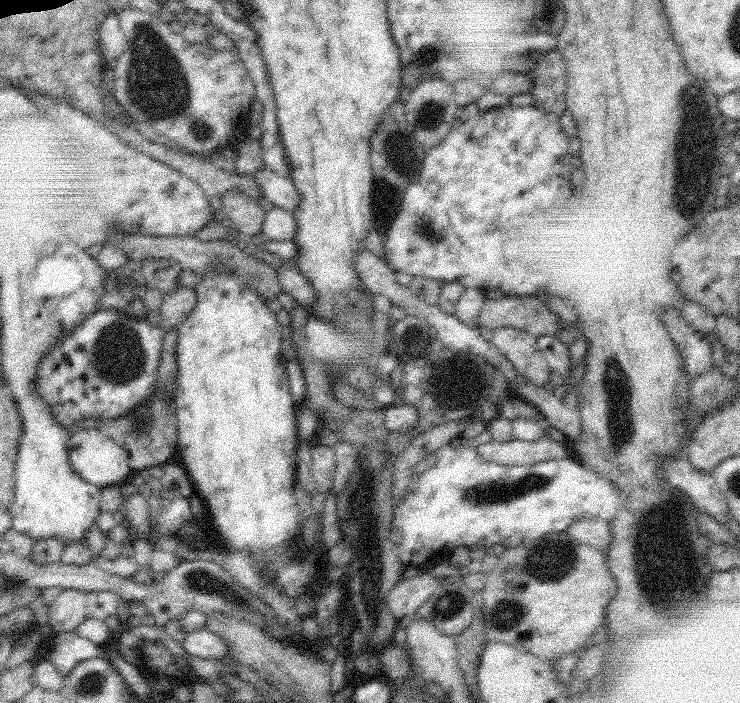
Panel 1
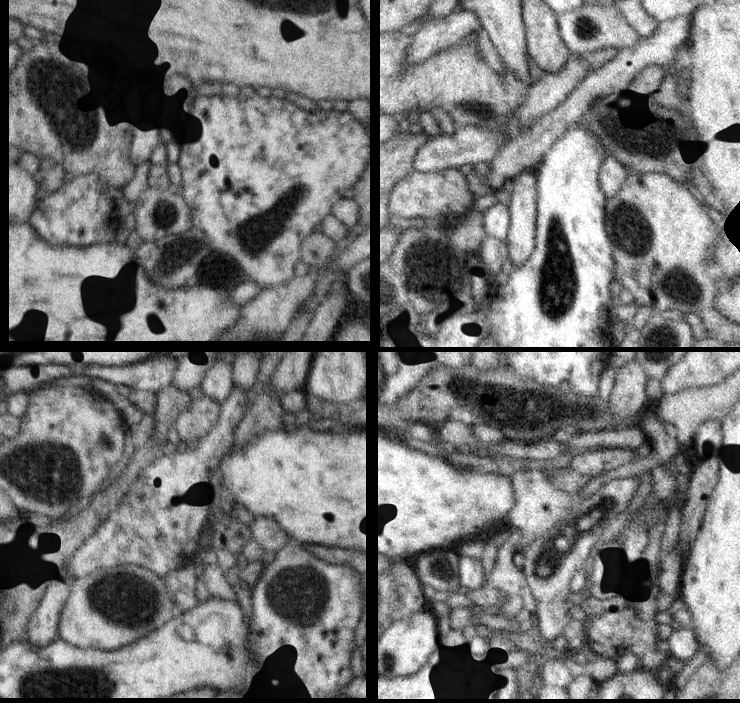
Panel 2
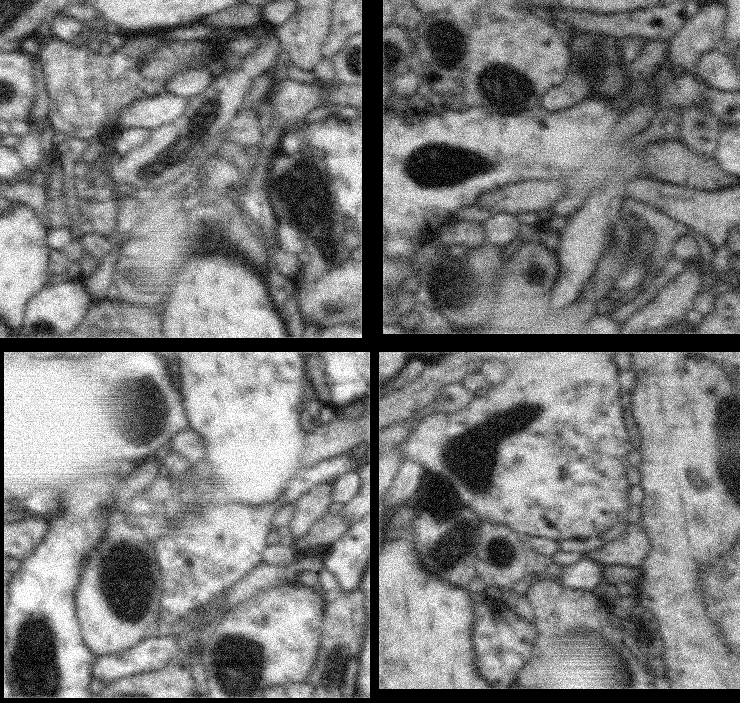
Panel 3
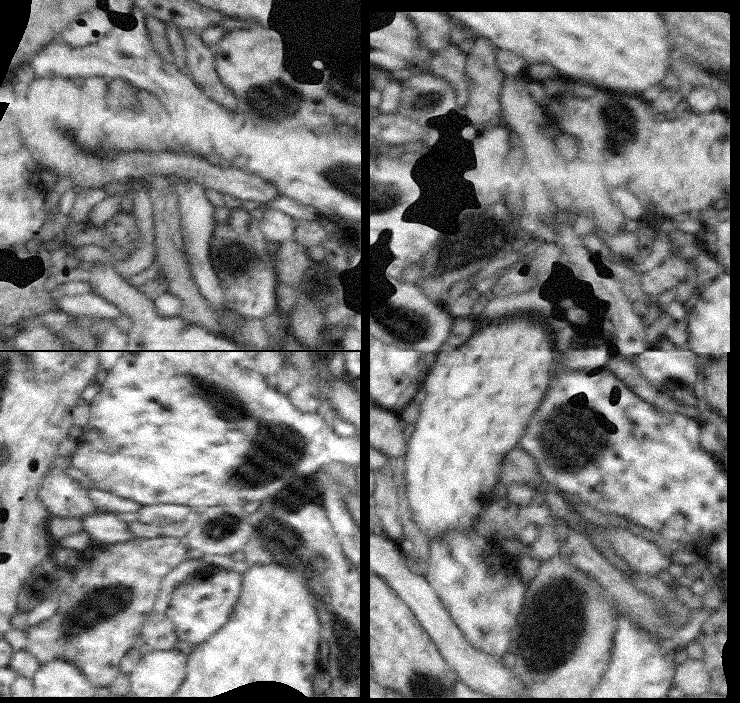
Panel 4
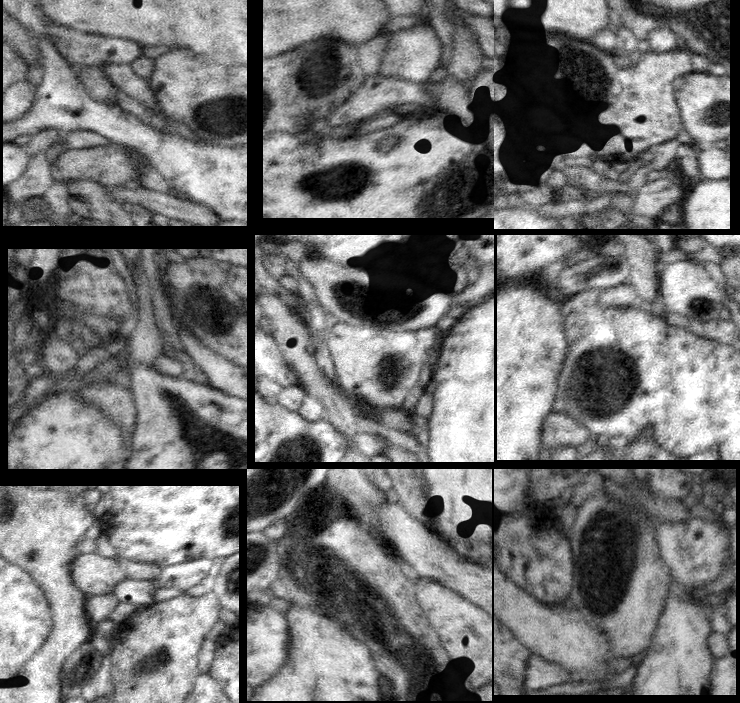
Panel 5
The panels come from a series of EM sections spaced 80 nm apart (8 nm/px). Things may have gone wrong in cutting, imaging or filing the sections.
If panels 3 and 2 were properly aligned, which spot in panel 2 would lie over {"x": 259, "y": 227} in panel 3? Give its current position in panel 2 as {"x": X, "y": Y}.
{"x": 485, "y": 460}

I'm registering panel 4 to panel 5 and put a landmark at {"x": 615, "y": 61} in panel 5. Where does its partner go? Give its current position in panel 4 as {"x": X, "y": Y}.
{"x": 653, "y": 111}

